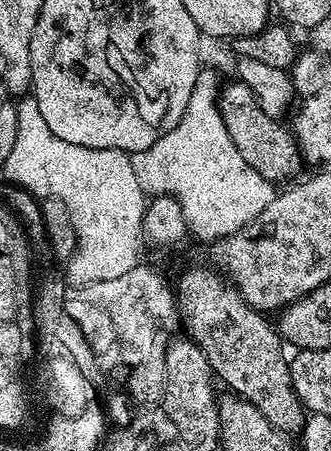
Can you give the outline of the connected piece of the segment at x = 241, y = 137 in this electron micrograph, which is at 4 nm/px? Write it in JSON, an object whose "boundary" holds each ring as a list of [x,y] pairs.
{"boundary":[[[232,80],[219,89],[218,109],[228,130],[232,144],[248,166],[252,166],[261,177],[271,182],[286,180],[292,177],[302,167],[297,140],[293,133],[281,125],[282,122],[272,115],[264,113],[254,100],[252,90],[242,81]]]}

